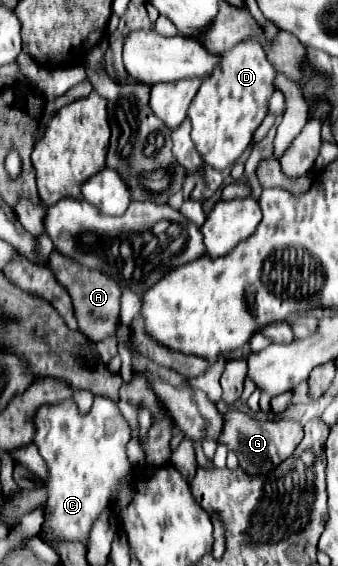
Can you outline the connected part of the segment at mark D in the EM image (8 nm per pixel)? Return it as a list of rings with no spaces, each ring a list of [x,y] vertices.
[[[258,40],[242,42],[220,56],[216,72],[202,82],[188,110],[192,140],[206,164],[216,170],[226,170],[250,146],[254,130],[266,116],[266,104],[274,92],[274,76],[276,70],[268,62]]]

